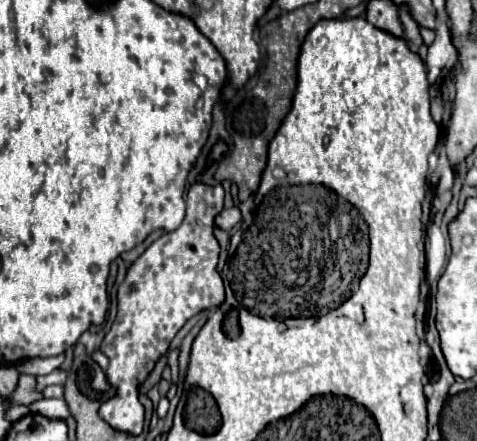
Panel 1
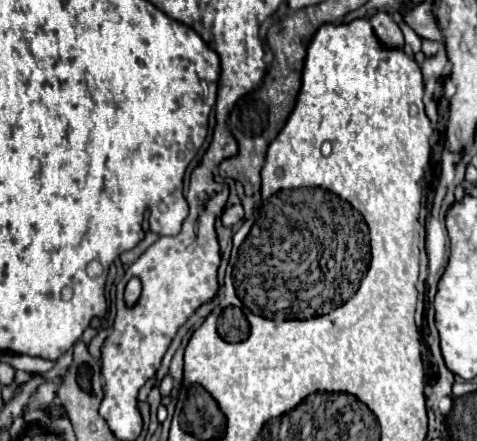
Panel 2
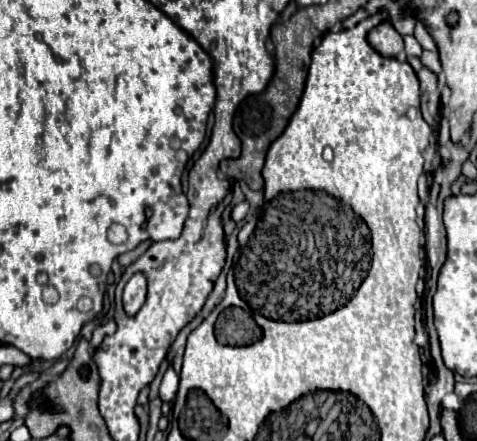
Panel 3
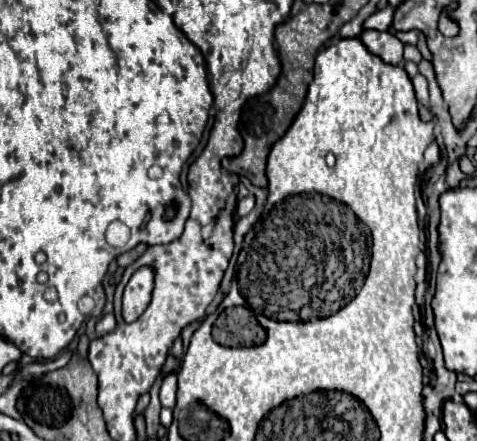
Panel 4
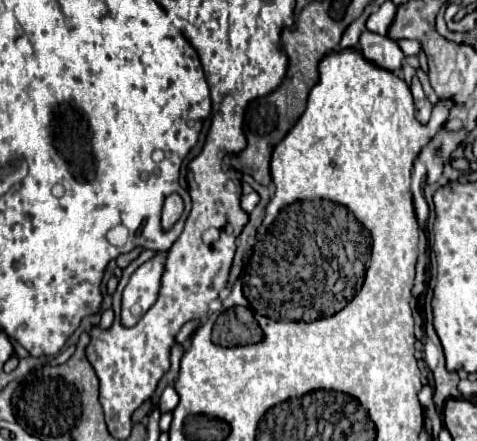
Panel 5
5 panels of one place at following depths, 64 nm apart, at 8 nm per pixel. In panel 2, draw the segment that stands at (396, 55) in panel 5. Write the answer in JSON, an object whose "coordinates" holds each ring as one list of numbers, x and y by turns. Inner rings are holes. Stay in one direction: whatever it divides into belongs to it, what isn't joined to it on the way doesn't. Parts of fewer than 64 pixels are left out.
{"coordinates":[[376,12,372,18,370,18,370,24,374,28,374,34,376,38,380,40,380,44,384,48,398,48,402,50,404,48,404,36,402,36,402,30,400,26,386,14,386,12]]}

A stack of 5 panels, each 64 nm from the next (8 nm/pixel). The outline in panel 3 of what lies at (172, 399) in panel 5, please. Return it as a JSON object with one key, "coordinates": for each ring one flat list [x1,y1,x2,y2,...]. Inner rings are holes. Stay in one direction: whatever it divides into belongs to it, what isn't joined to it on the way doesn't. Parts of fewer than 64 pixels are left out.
{"coordinates":[[168,366,166,374,162,378,162,384,160,384,160,400,170,402,176,396,176,390,178,390,178,374,172,366]]}

